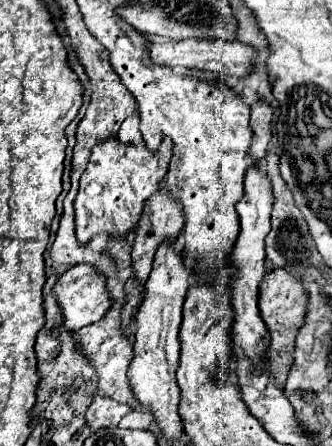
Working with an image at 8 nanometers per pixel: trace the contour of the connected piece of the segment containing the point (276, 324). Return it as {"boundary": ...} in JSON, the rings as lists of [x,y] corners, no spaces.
{"boundary":[[[277,268],[273,272],[265,274],[265,280],[261,284],[261,296],[259,296],[259,308],[261,308],[261,316],[271,332],[271,344],[269,344],[269,370],[273,372],[273,376],[277,378],[277,384],[283,388],[287,382],[287,374],[293,366],[293,350],[295,350],[295,338],[299,328],[303,326],[305,320],[305,312],[307,312],[307,302],[309,296],[305,292],[305,288],[301,286],[301,282],[291,276],[287,270]]]}

